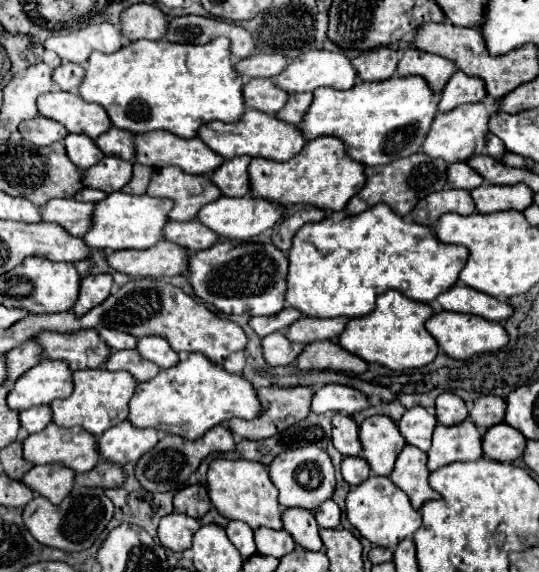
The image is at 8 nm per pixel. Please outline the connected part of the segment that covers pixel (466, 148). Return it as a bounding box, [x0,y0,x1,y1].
[422,100,500,164]

